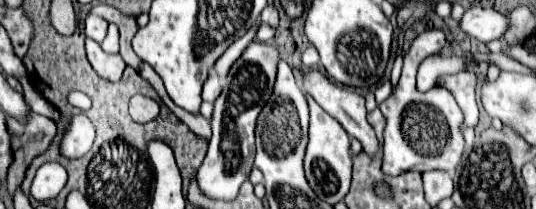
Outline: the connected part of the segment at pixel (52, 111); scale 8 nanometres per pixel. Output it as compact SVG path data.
M22 77L20 83L22 83L22 87L24 87L26 103L30 105L30 109L32 109L34 113L44 115L44 117L48 117L48 119L52 119L52 121L60 121L62 113L60 113L52 103L48 103L48 101L46 101L46 99L32 87L32 83L28 81L28 77Z

